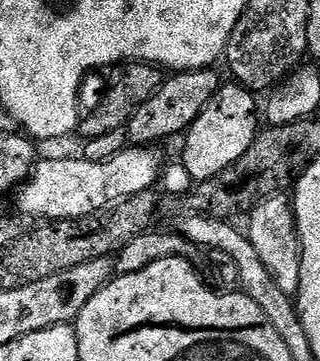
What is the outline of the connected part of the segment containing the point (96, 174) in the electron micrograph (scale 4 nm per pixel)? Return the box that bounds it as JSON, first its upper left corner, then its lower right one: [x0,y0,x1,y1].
[17,146,164,222]

